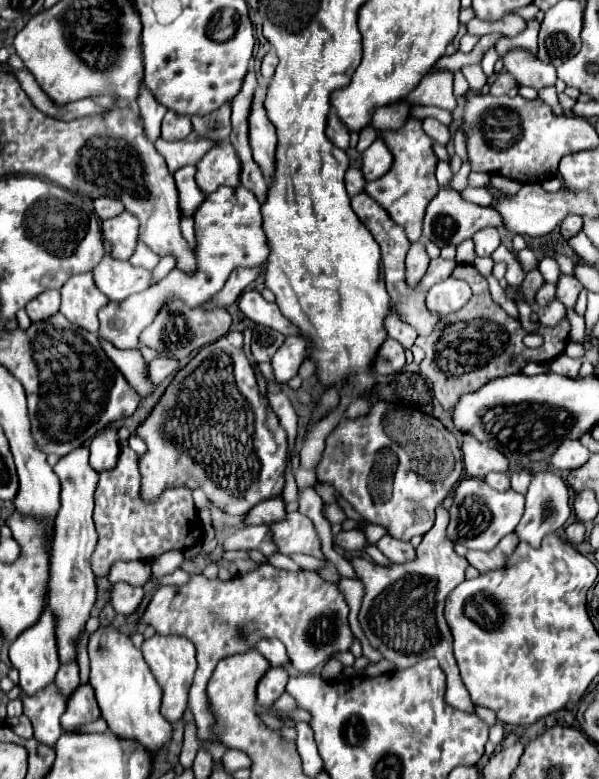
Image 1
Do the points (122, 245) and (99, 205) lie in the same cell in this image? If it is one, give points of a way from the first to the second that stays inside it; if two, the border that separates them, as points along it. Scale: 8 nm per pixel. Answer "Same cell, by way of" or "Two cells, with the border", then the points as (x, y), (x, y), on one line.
Two cells, with the border (100, 221), (107, 220), (108, 218), (113, 218), (114, 216), (117, 216), (118, 214), (124, 212), (125, 209)

